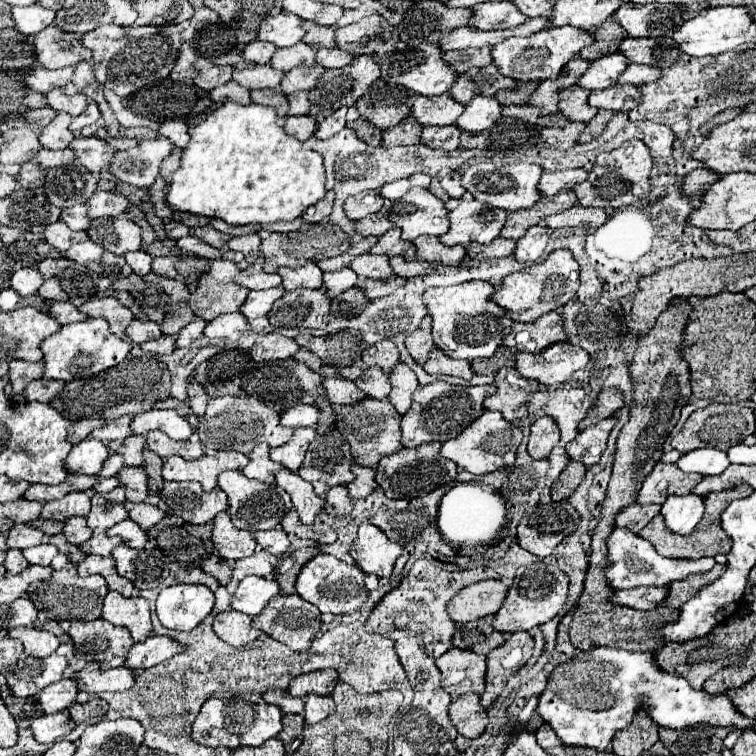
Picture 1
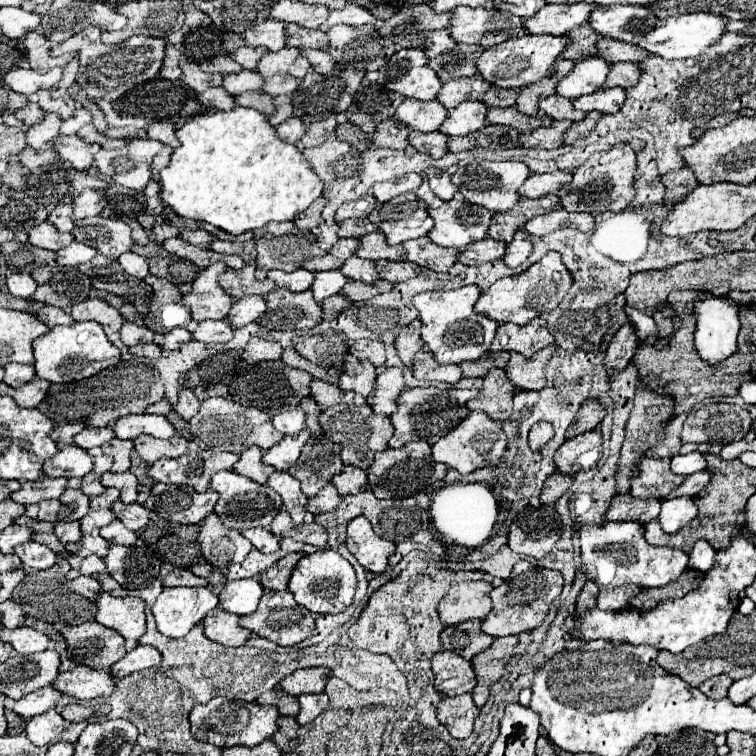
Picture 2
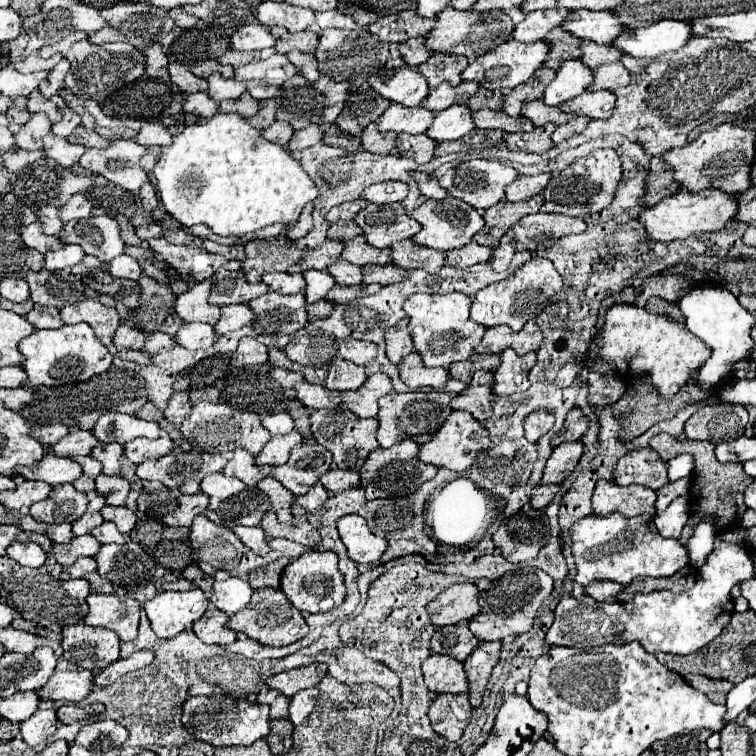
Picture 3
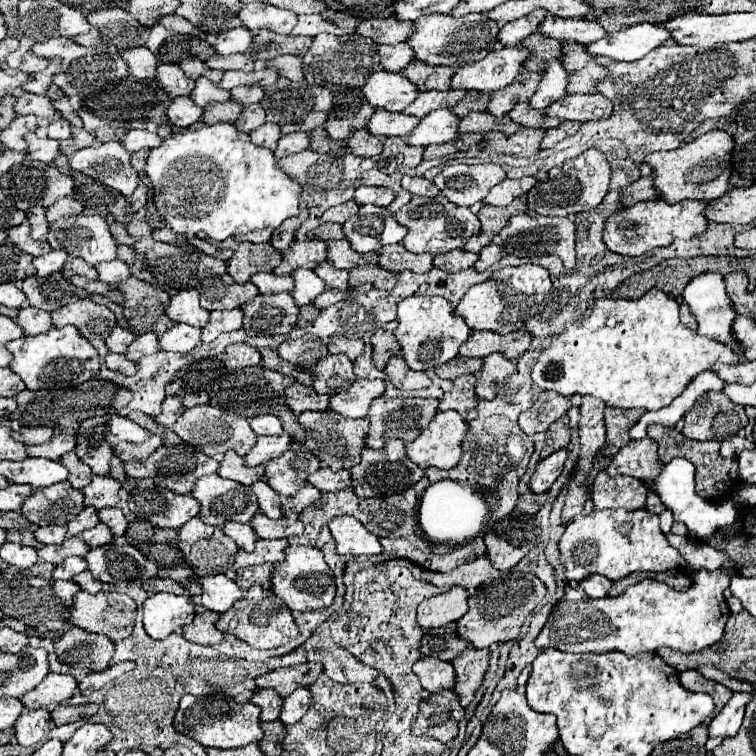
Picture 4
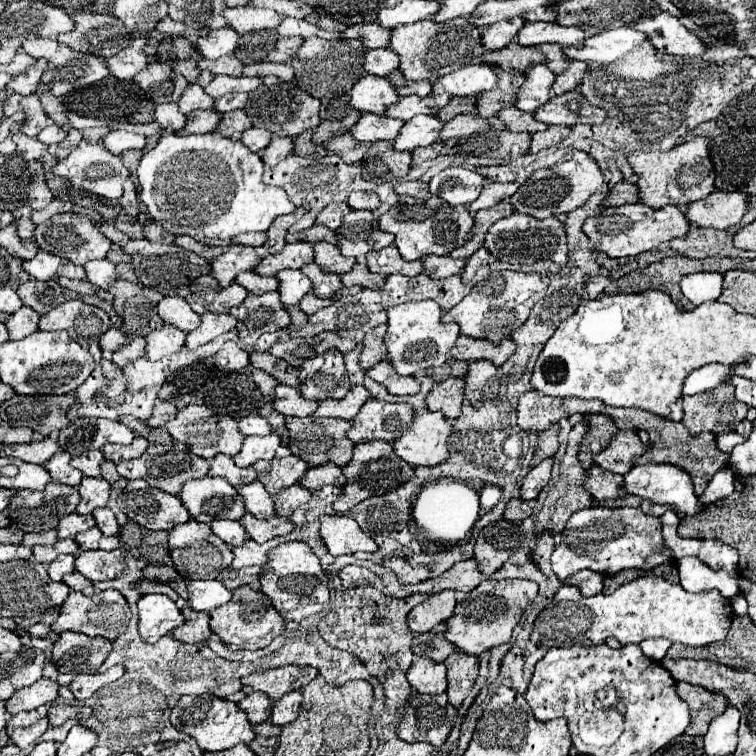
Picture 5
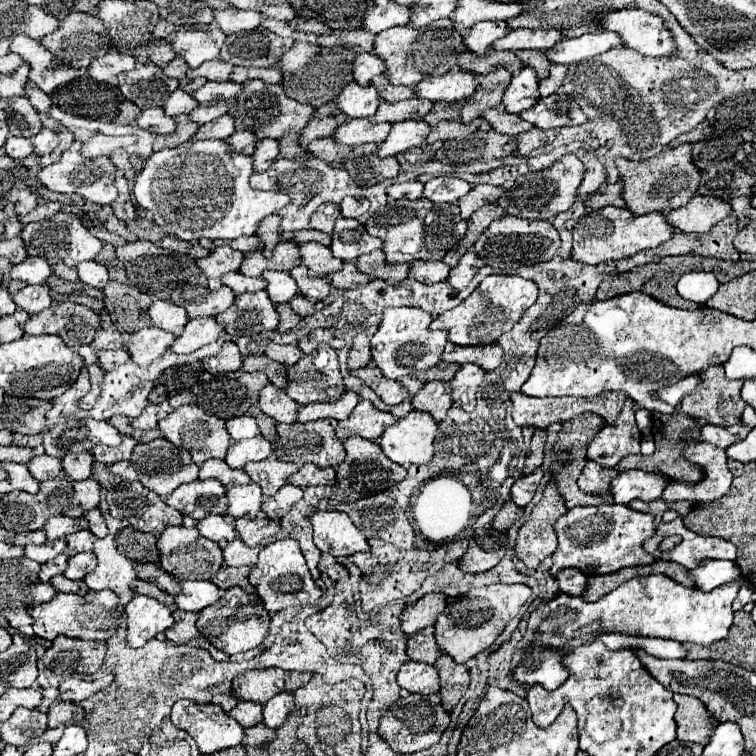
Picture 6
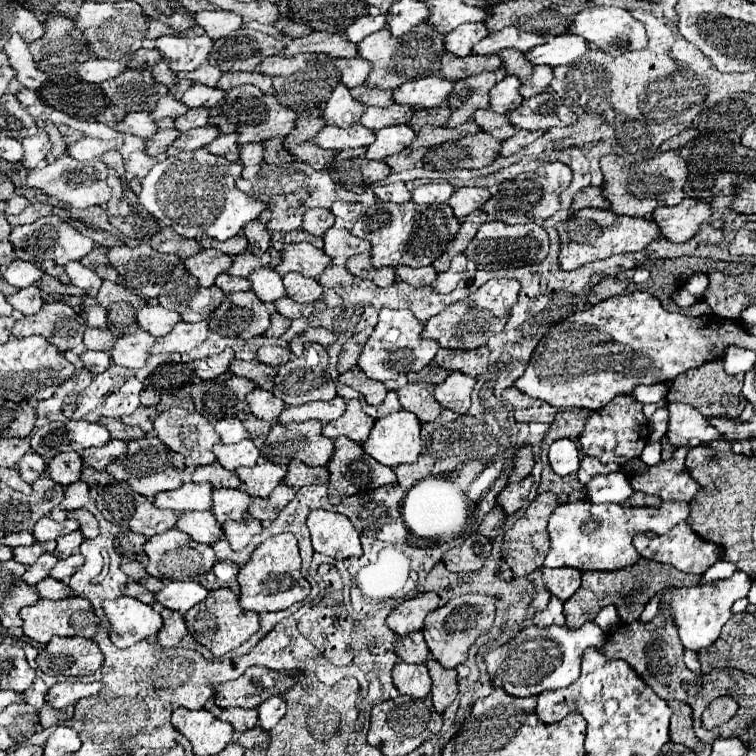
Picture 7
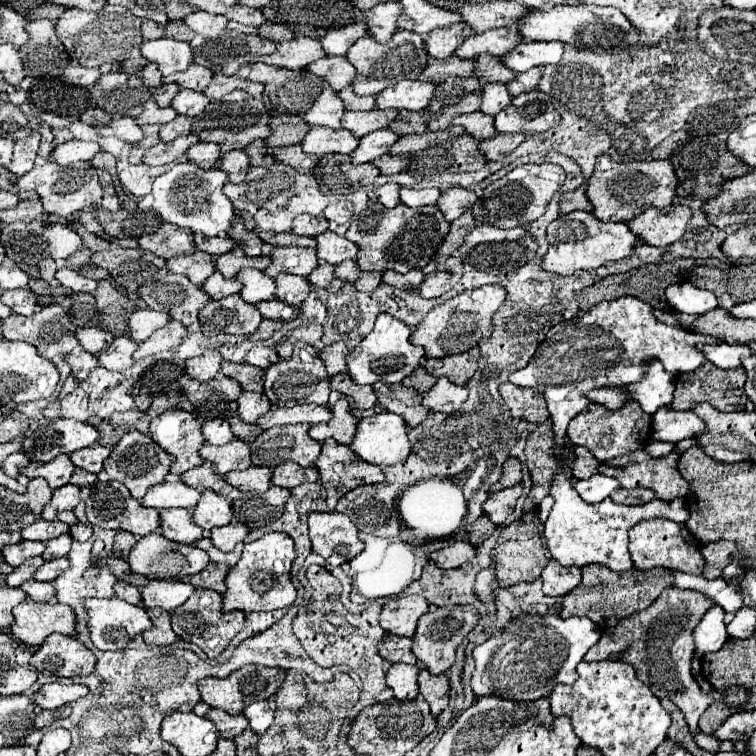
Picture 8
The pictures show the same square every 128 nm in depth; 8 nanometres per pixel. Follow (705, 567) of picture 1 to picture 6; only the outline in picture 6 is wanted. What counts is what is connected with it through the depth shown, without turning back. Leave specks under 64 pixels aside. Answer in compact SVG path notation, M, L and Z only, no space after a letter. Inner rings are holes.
M624 504L572 508L562 518L558 518L554 528L558 534L558 550L552 556L552 574L558 574L558 570L572 566L582 570L586 576L596 576L612 574L628 566L644 566L656 562L656 558L646 554L642 548L642 544L654 536L654 516L634 512Z

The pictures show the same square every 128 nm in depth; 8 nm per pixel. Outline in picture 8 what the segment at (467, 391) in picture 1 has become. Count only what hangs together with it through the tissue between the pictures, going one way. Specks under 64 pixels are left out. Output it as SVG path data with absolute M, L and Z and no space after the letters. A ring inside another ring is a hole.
M340 398L336 404L330 404L332 420L326 424L314 424L310 428L310 436L316 440L336 438L340 444L350 444L354 440L354 430L358 428L358 418L350 412L350 404L346 398Z

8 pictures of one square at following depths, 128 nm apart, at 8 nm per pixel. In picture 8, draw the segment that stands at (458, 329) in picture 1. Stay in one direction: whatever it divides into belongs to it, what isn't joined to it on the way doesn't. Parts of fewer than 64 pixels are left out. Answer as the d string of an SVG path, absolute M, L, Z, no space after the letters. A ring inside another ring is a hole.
M380 314L376 320L374 330L354 348L354 354L348 358L348 372L358 384L374 384L374 382L386 382L396 384L402 382L408 374L412 374L424 360L424 350L420 346L414 346L410 342L410 326L396 320L392 314Z

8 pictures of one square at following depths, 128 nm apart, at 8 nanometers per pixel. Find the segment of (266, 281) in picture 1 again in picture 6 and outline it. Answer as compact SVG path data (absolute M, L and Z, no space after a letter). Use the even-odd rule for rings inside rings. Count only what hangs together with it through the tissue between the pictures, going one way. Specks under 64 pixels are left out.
M200 274L198 278L186 282L178 294L172 294L170 300L186 308L190 318L200 318L200 316L218 316L220 312L232 306L234 298L236 298L234 290L226 286L222 286L218 292L210 292L206 286L206 276Z

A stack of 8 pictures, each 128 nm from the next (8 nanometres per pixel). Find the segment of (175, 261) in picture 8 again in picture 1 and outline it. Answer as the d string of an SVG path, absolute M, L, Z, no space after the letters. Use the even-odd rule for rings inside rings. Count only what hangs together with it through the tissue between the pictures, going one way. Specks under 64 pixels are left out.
M304 222L294 232L288 234L274 232L262 240L262 254L266 256L266 272L276 272L280 266L300 268L306 266L306 262L320 262L324 258L344 254L348 248L350 248L350 236L344 230L338 230L338 226L330 226L330 222L322 222L322 224Z

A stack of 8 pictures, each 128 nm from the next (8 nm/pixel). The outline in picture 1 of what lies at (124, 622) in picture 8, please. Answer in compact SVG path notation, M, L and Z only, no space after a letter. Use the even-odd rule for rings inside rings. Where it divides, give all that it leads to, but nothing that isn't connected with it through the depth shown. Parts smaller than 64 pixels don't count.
M176 584L164 588L156 600L160 622L172 630L196 628L214 606L214 594L202 584Z

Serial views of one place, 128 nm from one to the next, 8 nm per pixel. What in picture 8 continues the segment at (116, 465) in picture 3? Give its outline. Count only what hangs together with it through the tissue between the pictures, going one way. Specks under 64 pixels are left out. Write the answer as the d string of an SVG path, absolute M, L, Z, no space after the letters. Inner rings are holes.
M58 454L54 460L50 460L48 464L46 462L30 462L22 474L28 476L28 478L34 478L34 476L42 476L46 478L46 482L50 484L50 488L60 488L64 484L70 482L72 478L72 472L74 472L74 464L70 462L70 456L68 454Z

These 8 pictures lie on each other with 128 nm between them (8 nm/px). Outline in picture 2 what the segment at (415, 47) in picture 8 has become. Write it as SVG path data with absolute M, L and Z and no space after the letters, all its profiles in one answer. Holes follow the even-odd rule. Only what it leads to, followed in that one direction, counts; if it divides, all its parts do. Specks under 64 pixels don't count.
M458 6L454 10L450 34L462 44L482 44L484 48L490 48L512 36L518 36L522 28L524 28L522 18L506 14L494 6L488 8Z

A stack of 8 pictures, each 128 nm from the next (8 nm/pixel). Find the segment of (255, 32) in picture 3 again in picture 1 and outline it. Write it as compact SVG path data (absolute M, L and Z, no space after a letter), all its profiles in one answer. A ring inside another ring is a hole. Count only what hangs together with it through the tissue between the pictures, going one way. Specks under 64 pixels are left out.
M286 12L266 18L258 28L258 40L272 42L280 48L294 46L304 36L306 30L302 28L302 18L296 18L294 14L286 14Z

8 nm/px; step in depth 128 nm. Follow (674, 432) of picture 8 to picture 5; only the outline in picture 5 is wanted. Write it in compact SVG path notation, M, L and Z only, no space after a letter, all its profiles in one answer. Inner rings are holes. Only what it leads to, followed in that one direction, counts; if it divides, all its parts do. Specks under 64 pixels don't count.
M728 432L728 434L722 434L722 436L716 436L716 442L718 442L718 448L722 452L730 452L736 444L742 444L744 438L736 432Z

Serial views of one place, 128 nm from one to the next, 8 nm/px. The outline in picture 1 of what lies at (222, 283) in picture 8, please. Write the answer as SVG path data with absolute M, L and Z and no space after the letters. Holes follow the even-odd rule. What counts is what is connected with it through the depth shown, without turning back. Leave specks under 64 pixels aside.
M314 262L302 268L278 268L278 274L282 276L282 286L286 290L322 288L322 270Z

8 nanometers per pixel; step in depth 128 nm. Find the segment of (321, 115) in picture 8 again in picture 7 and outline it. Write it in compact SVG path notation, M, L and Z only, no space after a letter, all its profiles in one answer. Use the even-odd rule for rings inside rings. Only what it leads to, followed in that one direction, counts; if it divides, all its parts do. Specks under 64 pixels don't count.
M338 84L330 96L330 100L326 102L326 108L322 112L324 120L328 124L336 124L340 128L348 128L352 124L358 122L358 118L362 118L366 106L362 106L356 98L352 98L350 88Z

